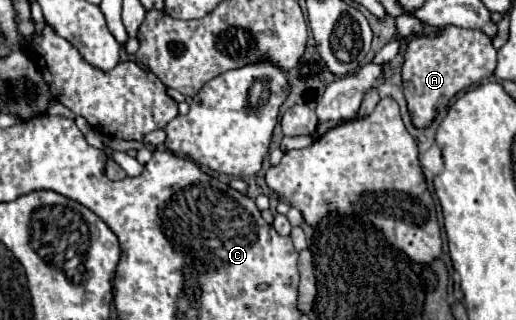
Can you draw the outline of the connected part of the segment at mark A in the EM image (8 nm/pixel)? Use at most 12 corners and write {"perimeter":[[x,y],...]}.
{"perimeter":[[483,30],[411,36],[403,94],[431,126],[457,92],[497,64]]}

